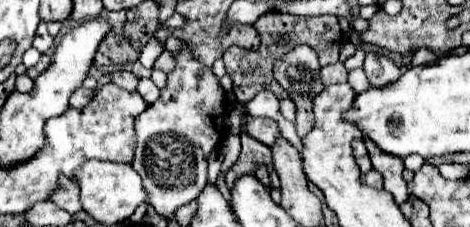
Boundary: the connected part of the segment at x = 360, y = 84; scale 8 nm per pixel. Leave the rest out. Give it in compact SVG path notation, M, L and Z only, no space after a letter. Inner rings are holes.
M356 68L356 70L350 70L350 76L348 76L348 84L354 88L356 94L360 94L362 90L370 90L370 82L364 74L362 68Z

